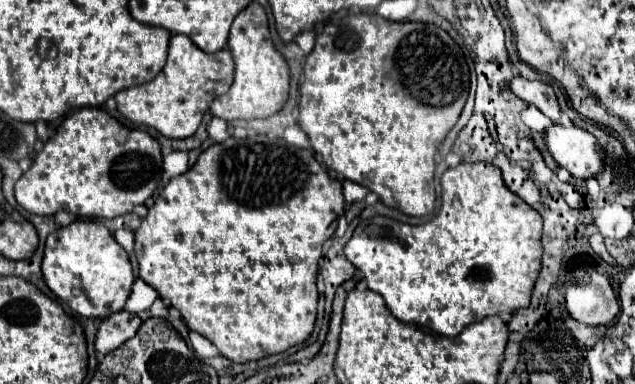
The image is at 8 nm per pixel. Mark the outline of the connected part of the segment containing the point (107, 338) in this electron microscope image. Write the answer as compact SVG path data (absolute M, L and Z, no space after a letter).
M121 310L121 312L115 312L111 314L109 318L105 318L95 334L95 352L99 354L107 354L107 352L113 352L115 348L119 348L125 340L133 338L135 332L139 330L141 326L141 318L127 312L127 310Z

